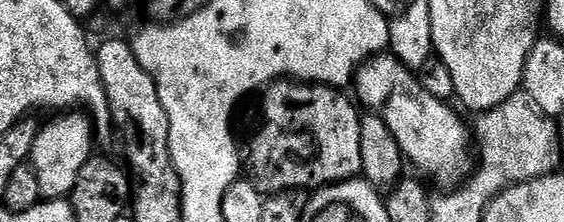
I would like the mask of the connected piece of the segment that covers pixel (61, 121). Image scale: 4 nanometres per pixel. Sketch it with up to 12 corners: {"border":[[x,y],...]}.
{"border":[[85,112],[38,131],[28,165],[43,199],[66,200],[95,153]]}

